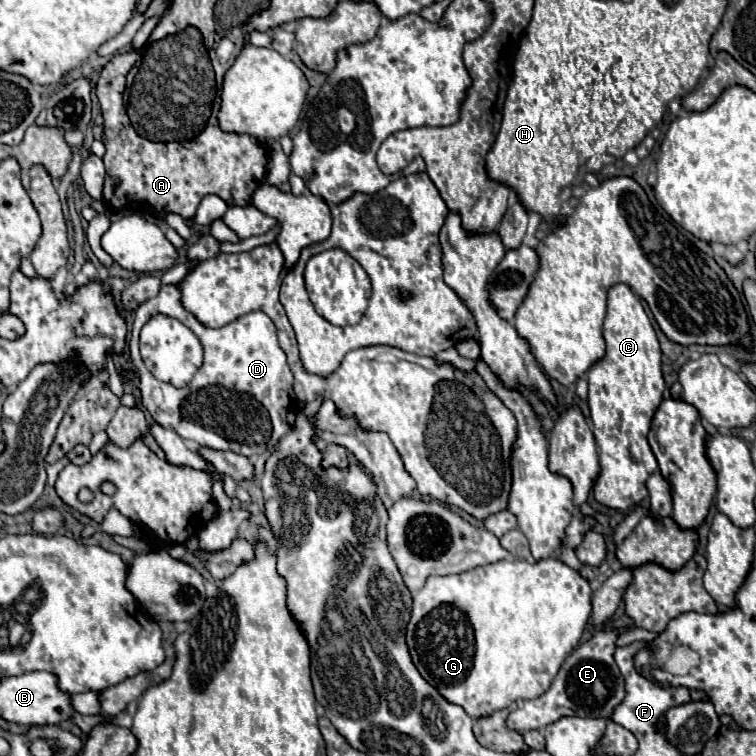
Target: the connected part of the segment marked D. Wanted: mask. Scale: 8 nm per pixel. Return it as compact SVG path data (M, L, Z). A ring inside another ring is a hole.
M169 284L169 286L161 288L159 296L139 304L139 308L135 310L135 324L133 324L131 340L129 340L129 354L131 354L131 360L133 360L139 380L141 380L141 398L143 398L145 408L151 412L151 416L161 426L173 428L181 438L195 440L197 444L207 446L207 448L233 450L243 456L253 456L253 454L269 452L289 432L289 428L295 422L297 406L295 406L295 394L293 394L293 374L287 366L285 352L277 344L275 326L273 326L271 318L261 310L249 312L249 314L229 322L223 328L207 328L189 310L185 310L185 306L181 302L181 286ZM157 314L165 314L165 316L181 320L187 328L191 328L195 332L195 336L199 338L199 342L205 350L205 360L203 360L201 370L183 388L175 388L175 386L169 386L167 382L157 380L141 360L139 332Z

